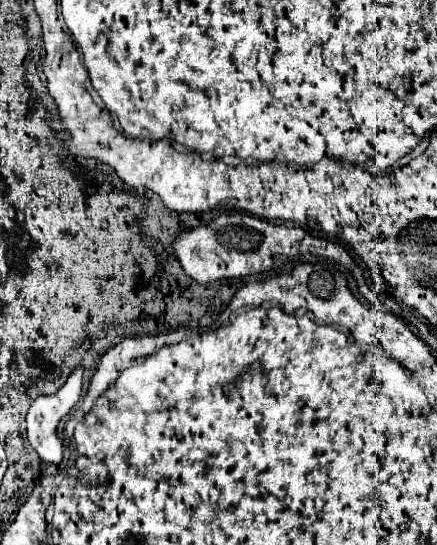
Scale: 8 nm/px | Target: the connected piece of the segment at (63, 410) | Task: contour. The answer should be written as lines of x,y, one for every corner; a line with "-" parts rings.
75,369
71,373
71,377
67,379
67,383
55,393
55,395
49,395
49,397
37,397
33,401
33,405
29,407
29,413
27,413
27,439
31,443
31,447
39,453
41,461
49,463
49,465
59,465
61,459
63,459
63,443
61,439
57,437
57,423
61,421
61,417
65,417
73,405
79,401
81,397
81,385
83,385
83,369

